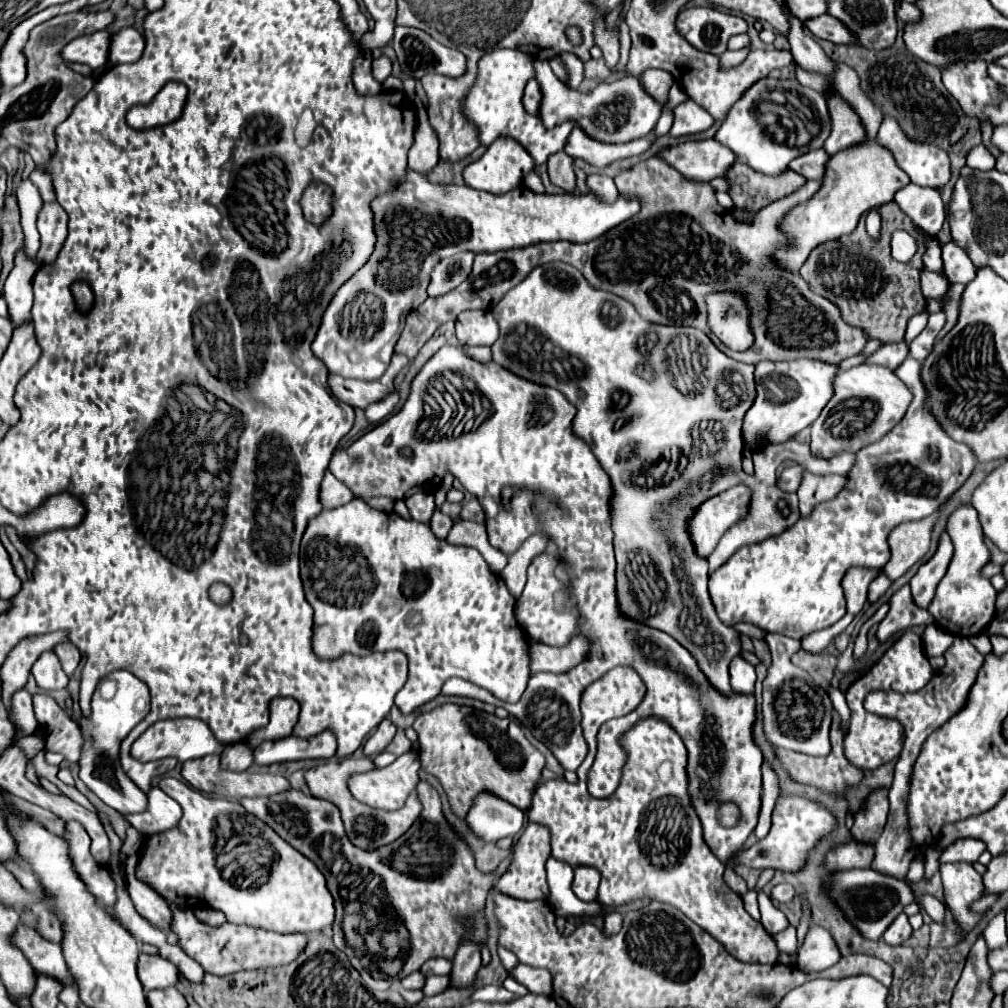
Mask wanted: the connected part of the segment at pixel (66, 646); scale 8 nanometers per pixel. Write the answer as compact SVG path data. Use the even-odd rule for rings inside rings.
M59 643L59 645L55 645L55 647L53 647L53 651L55 651L55 655L59 657L63 671L65 671L67 675L71 675L71 673L77 669L79 661L81 661L79 651L77 651L77 649L73 649L73 647L71 647L71 643Z

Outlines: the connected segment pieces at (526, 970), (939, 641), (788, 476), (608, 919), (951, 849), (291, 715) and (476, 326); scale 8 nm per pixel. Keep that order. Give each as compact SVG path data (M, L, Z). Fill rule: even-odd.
M517 965L515 969L509 971L509 977L513 977L517 983L525 985L531 993L545 993L551 995L551 977L549 971L545 969L535 969L529 965Z
M929 623L923 631L923 651L927 657L939 657L953 643L953 635L937 623Z
M789 467L789 469L785 469L783 473L781 473L781 477L777 479L777 487L781 489L781 491L795 491L797 489L797 485L799 485L799 477L801 477L801 467Z
M609 911L609 913L605 913L605 923L603 923L603 929L605 929L605 933L609 933L609 935L613 935L613 933L617 933L619 929L621 929L621 913L619 911Z
M959 839L953 845L949 845L943 855L941 855L941 863L949 863L949 861L977 861L979 855L987 851L987 845L981 839Z
M275 697L269 703L269 725L263 729L253 731L249 737L245 737L245 745L255 749L263 741L275 741L291 735L293 725L297 723L300 705L291 697Z
M463 311L457 317L459 345L487 345L491 347L499 337L497 321L491 311Z

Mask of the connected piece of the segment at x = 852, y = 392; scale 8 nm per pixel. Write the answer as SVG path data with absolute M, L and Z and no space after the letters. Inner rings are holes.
M859 365L837 373L833 379L833 397L811 425L813 455L829 459L843 451L859 451L861 447L879 441L903 419L909 403L909 389L887 367Z

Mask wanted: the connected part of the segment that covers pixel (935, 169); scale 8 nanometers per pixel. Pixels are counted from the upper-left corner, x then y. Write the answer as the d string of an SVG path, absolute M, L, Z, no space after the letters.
M885 117L879 133L877 133L877 143L883 145L885 149L893 151L895 163L909 175L911 183L915 185L925 185L925 187L943 187L951 173L949 173L949 157L945 155L945 151L941 151L941 147L931 145L931 143L913 143L911 139L905 139L905 133L901 131L901 127L897 127L897 121L893 117Z

